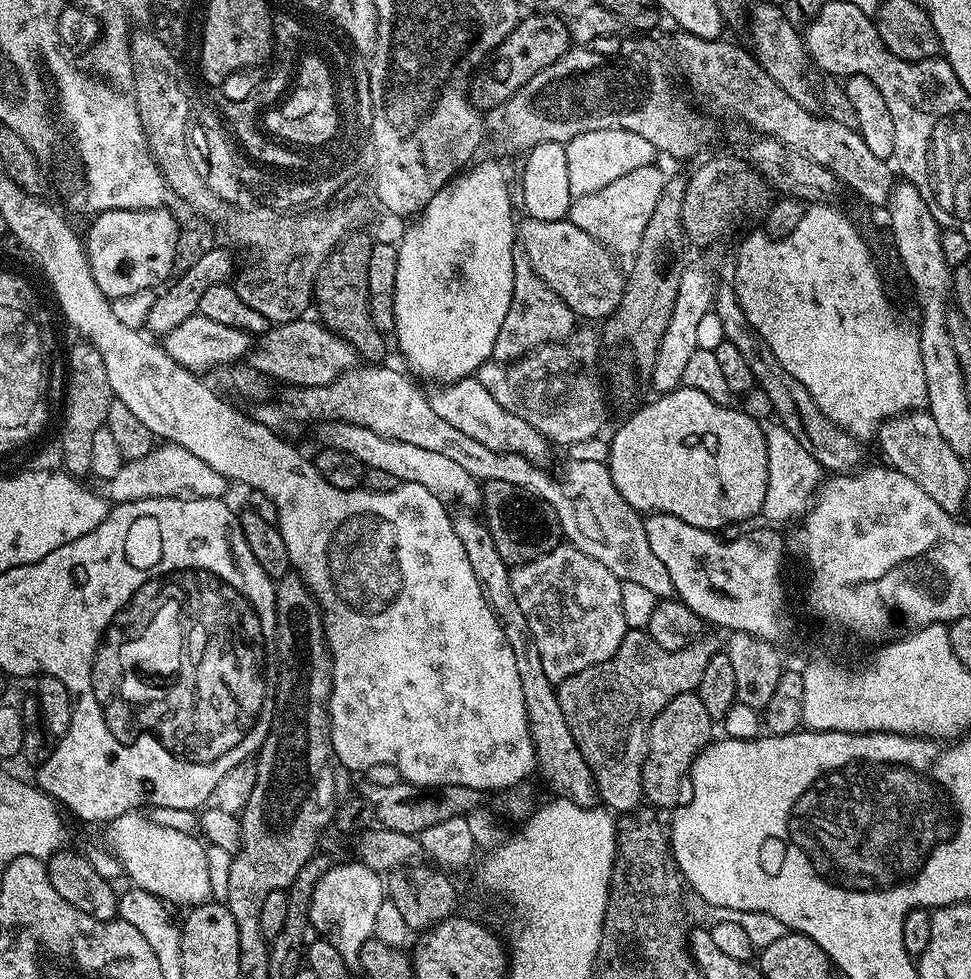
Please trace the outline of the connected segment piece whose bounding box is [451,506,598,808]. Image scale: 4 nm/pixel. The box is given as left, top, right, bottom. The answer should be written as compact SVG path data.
M463 506L457 509L457 512L451 513L454 532L466 550L466 558L470 558L470 566L474 566L474 578L478 578L488 605L500 619L506 642L510 642L510 650L514 650L514 663L518 665L518 678L522 678L522 698L526 698L528 724L536 747L539 775L544 775L545 782L556 791L557 797L591 808L598 800L596 779L590 766L586 766L586 758L582 758L582 750L578 750L578 742L574 742L574 734L570 734L570 726L566 726L566 714L562 714L556 693L557 685L552 684L550 678L546 678L546 670L542 670L538 642L534 642L534 634L530 634L530 622L526 622L526 614L522 614L518 598L514 598L510 566L502 562L502 554L498 554L498 546L494 546L487 523L481 517L479 520L475 511Z

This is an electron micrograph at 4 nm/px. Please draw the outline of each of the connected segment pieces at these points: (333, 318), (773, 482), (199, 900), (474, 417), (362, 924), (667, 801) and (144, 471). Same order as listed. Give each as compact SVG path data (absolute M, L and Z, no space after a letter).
M361 234L349 235L340 247L335 248L316 275L314 300L320 304L320 316L325 328L350 342L359 357L368 362L380 362L388 352L385 333L374 326L374 318L370 314L370 254L373 241Z
M782 426L769 427L765 431L766 456L768 458L768 482L766 484L766 502L762 513L765 521L790 520L803 517L804 513L812 507L817 499L822 481L825 479L825 469L821 468L820 463L810 454L790 430Z
M156 807L149 809L148 814L137 810L124 812L118 818L107 821L107 847L124 864L124 871L132 875L131 883L142 890L150 890L150 894L160 897L169 905L188 904L195 906L203 904L212 896L209 875L207 850L201 841L195 840L191 834L197 835L200 829L199 813L195 810L177 810L174 807Z
M475 375L433 389L428 392L428 401L430 406L434 406L434 414L462 430L462 434L470 434L475 441L490 446L496 452L513 452L537 462L544 462L547 458L550 449L547 437L534 430L530 422L518 418L518 414L510 414L510 410L506 410L506 406L502 406L502 402L498 402Z
M353 862L353 864L333 863L331 868L318 878L314 894L310 898L309 925L316 928L321 937L327 938L336 947L338 954L349 962L359 961L362 946L373 939L378 918L378 906L386 898L386 880L381 873L370 866Z
M695 692L678 694L654 718L648 731L648 757L642 766L643 799L657 810L675 810L692 798L692 763L696 755L713 739L714 717L702 706Z
M164 442L153 446L150 454L142 458L125 460L122 470L118 470L118 475L112 480L103 481L98 492L106 501L118 505L166 496L215 500L227 497L228 487L230 481L227 477L214 470L214 466L208 466L202 458L198 458L198 454L192 454L190 450L178 444Z

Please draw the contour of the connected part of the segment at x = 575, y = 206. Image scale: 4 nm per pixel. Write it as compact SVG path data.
M656 164L640 167L604 187L594 194L580 195L573 199L568 208L567 219L580 230L594 237L597 243L610 249L617 257L635 259L641 246L642 234L646 230L654 209L658 206L667 175Z

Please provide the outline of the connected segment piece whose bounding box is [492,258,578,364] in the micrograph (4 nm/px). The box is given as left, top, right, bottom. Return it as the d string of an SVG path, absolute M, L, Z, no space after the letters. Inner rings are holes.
M517 259L514 266L514 290L510 310L506 310L502 330L498 330L498 338L494 338L492 360L511 364L512 361L520 360L528 353L535 352L543 344L563 342L577 331L576 324L578 318L572 313L570 306L562 302L562 298L538 275L528 259Z

